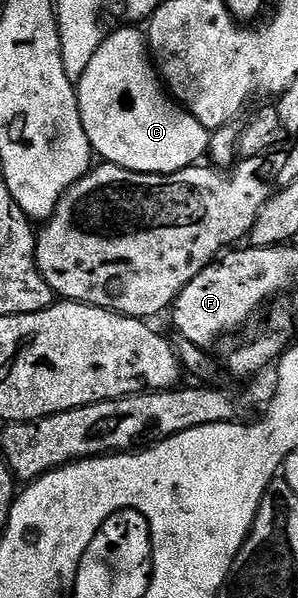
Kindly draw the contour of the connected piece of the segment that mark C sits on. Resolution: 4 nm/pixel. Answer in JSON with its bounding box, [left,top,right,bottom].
[77,27,211,173]

